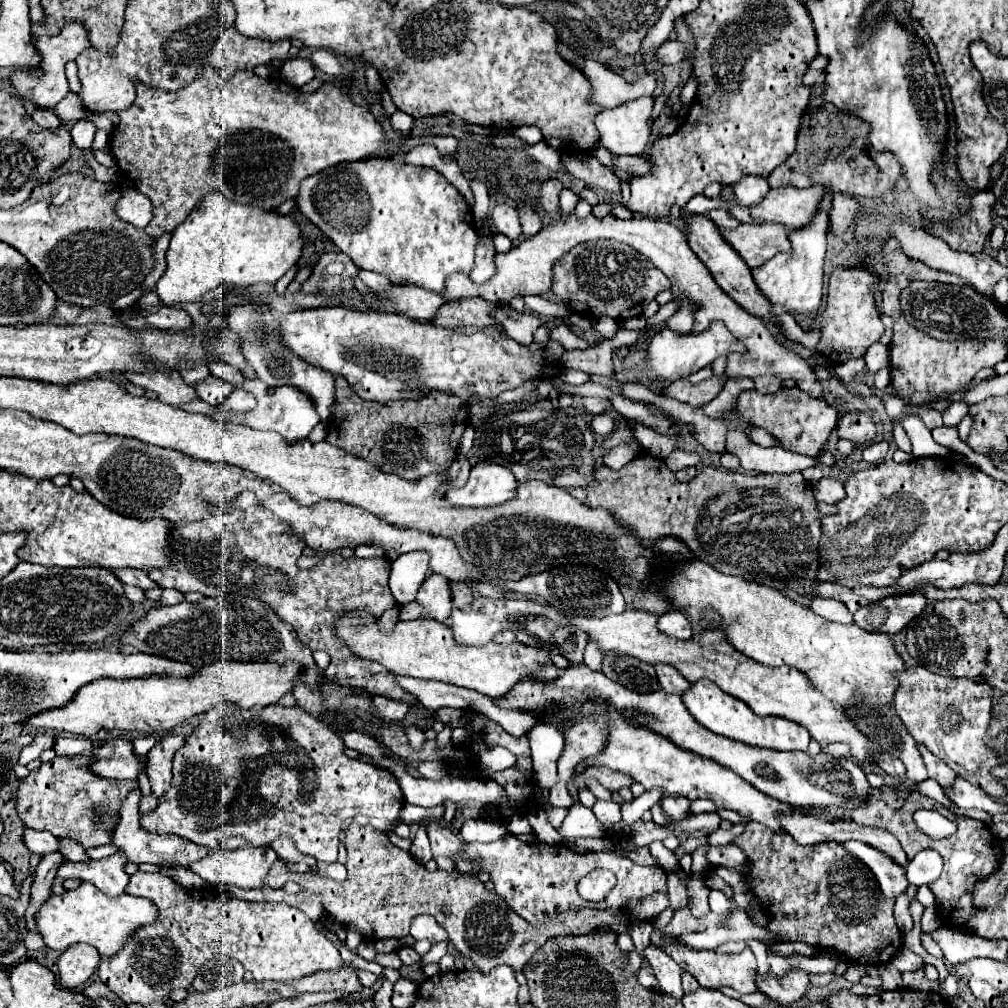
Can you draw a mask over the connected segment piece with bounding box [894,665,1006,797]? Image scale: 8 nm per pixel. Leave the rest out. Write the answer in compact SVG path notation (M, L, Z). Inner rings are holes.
M922 665L904 667L896 679L894 709L908 733L918 743L924 743L936 757L948 761L948 767L952 767L958 777L980 787L990 797L1006 797L1006 789L990 773L990 769L998 765L998 757L982 741L992 711L992 687L967 678L940 677Z

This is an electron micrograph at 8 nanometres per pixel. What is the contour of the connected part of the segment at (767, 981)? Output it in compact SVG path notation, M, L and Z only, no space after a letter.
M794 969L792 973L784 973L784 977L772 977L772 973L768 973L768 977L756 975L756 985L778 1005L792 1007L798 1001L802 1001L802 997L808 993L810 979L806 973L800 973L798 969Z

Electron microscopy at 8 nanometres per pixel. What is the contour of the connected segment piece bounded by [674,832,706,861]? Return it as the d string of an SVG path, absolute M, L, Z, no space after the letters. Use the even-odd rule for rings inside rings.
M694 832L688 835L687 840L674 851L676 853L676 857L678 857L678 861L684 857L684 855L688 855L688 853L692 853L698 845L703 845L705 843L706 836L701 832Z

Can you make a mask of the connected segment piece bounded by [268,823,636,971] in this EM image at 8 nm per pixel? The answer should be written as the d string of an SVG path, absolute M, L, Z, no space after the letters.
M352 823L346 831L346 851L348 851L348 877L346 881L332 881L328 877L320 877L318 873L292 873L286 867L284 859L276 859L276 865L268 871L268 887L282 889L286 881L296 881L302 889L316 891L322 895L324 911L338 919L342 925L352 923L362 937L368 939L388 939L406 937L410 929L410 921L416 915L432 915L438 925L450 935L454 947L470 957L474 965L508 965L514 971L522 971L530 957L548 941L548 937L558 935L586 935L596 927L612 925L616 933L630 933L636 917L628 913L628 917L616 917L612 911L596 911L592 907L568 911L566 915L556 915L548 919L544 925L528 925L518 913L500 895L478 879L476 873L460 873L458 869L434 873L426 871L426 867L408 851L392 845L386 833L376 831L370 825Z

